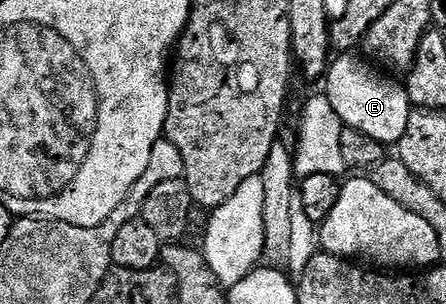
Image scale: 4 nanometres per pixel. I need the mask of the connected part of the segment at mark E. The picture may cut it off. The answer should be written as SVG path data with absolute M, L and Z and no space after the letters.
M342 53L331 62L325 77L325 94L346 127L361 130L385 146L396 145L404 136L413 111L406 87L366 59L357 57L354 53Z

